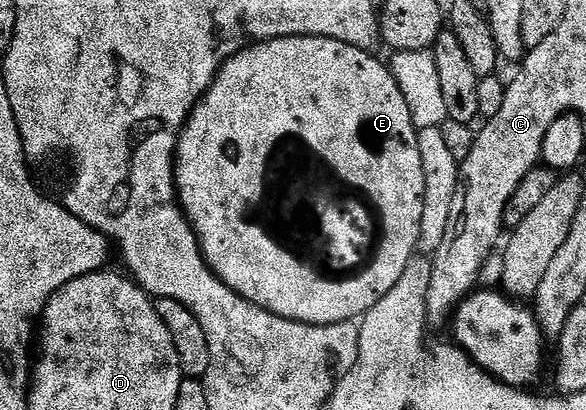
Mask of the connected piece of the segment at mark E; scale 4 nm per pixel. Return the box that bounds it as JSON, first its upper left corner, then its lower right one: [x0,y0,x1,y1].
[176,35,424,325]

